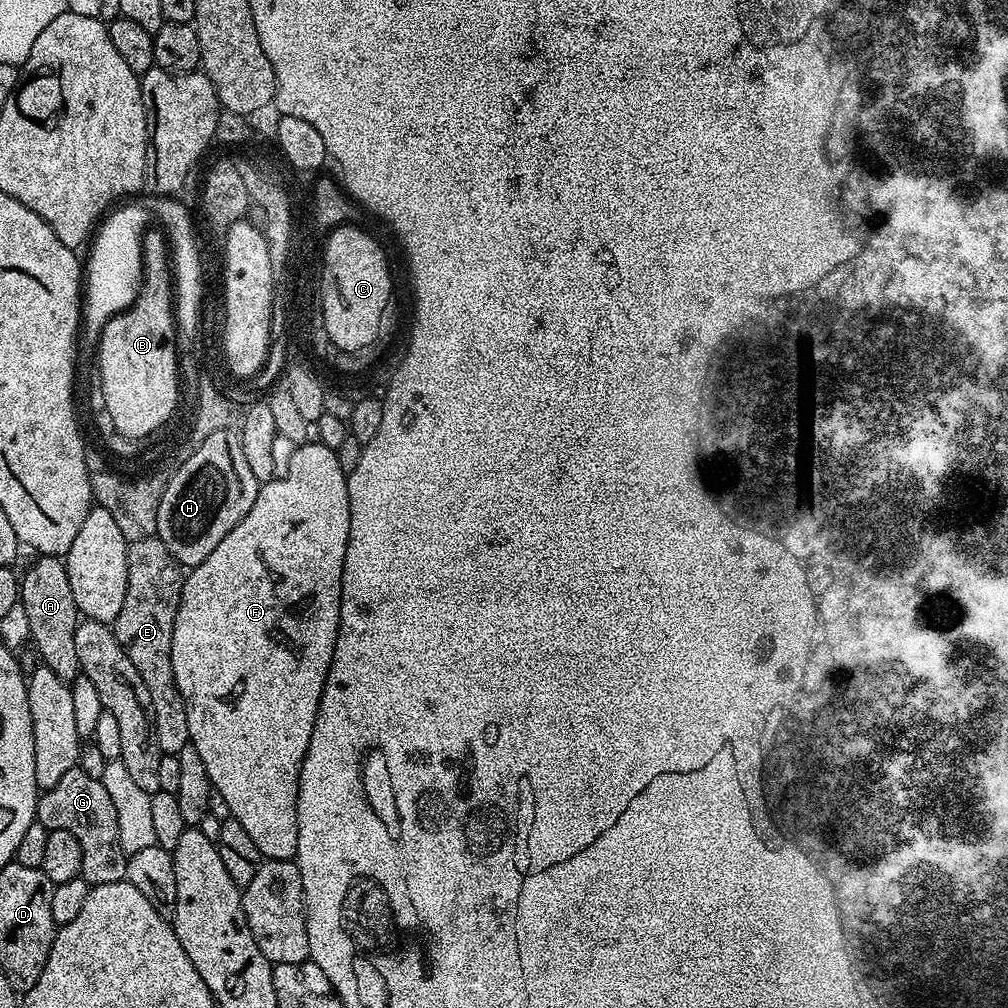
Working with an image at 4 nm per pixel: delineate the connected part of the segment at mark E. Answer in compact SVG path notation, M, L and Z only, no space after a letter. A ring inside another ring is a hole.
M159 536L131 541L126 558L126 602L122 602L122 610L118 610L118 618L114 621L114 631L118 642L126 650L130 662L134 662L134 670L138 670L138 675L146 685L146 694L150 694L147 707L152 717L152 729L161 753L169 758L179 756L190 742L190 722L186 718L186 706L178 690L178 682L174 678L172 665L172 631L174 618L178 614L180 595L184 589L184 577L182 565L172 557L170 550L166 550Z

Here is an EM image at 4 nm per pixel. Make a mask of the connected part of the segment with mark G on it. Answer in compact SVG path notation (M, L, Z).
M79 766L66 770L53 788L39 793L35 823L49 832L70 830L70 834L78 838L78 846L82 846L80 875L89 886L125 879L128 856L122 850L122 842L118 842L118 810L114 810L114 801L103 779L87 775Z

